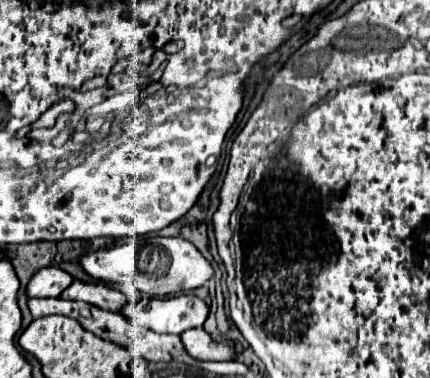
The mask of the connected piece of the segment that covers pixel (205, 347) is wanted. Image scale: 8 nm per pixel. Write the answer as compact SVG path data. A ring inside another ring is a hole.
M202 327L184 331L182 343L184 343L188 355L198 361L236 361L238 359L236 351L232 347L228 347L224 343L218 345Z

